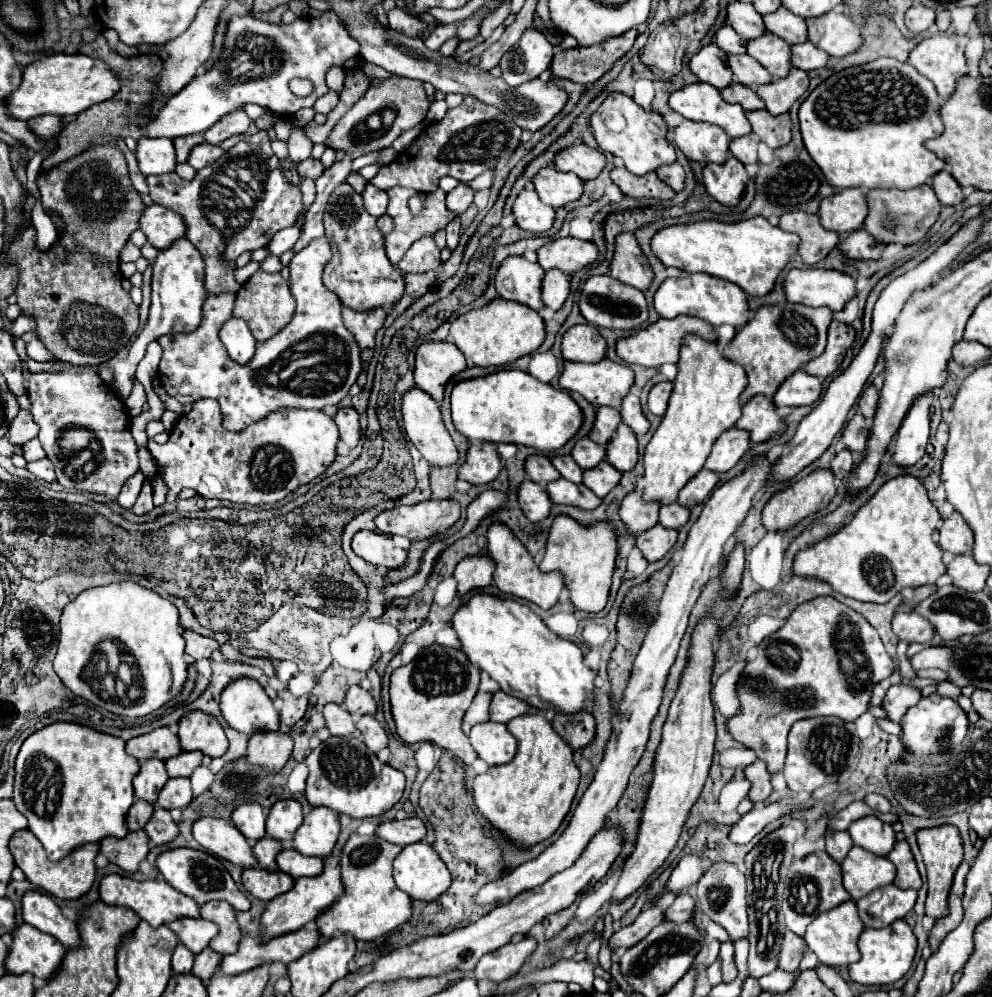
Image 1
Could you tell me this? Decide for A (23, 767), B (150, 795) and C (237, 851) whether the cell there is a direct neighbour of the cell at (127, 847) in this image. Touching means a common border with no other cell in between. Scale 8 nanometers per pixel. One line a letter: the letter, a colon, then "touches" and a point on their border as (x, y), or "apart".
A: touches (113, 837)
B: apart
C: apart

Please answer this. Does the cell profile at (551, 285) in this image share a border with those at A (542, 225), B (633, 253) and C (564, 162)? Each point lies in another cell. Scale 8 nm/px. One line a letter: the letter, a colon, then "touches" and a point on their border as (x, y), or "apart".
A: apart
B: apart
C: apart

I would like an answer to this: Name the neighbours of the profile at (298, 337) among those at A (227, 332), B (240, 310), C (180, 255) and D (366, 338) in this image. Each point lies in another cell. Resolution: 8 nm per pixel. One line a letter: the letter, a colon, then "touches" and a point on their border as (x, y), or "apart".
A: touches (227, 351)
B: touches (291, 315)
C: touches (192, 330)
D: touches (347, 329)

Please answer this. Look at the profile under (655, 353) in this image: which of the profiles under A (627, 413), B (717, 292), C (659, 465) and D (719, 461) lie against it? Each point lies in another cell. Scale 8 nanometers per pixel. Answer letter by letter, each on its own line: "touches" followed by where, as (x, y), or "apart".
A: apart
B: touches (691, 316)
C: touches (691, 333)
D: apart

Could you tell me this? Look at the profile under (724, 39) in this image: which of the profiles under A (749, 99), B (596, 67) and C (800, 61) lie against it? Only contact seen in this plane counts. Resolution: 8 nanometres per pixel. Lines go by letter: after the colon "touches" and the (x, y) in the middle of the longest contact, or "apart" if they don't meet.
A: apart
B: apart
C: apart

